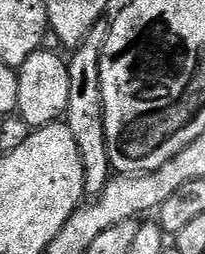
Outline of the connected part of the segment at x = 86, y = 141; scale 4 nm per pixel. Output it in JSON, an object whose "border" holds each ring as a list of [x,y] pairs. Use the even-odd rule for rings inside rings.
{"border":[[[102,20],[95,24],[78,46],[72,47],[68,55],[69,81],[67,108],[63,119],[71,128],[71,136],[75,136],[75,144],[79,144],[79,160],[83,162],[83,184],[85,193],[90,199],[97,198],[103,188],[107,188],[109,179],[114,173],[113,165],[107,152],[107,136],[105,135],[105,113],[103,112],[103,88],[99,76],[99,64],[103,56],[103,44],[109,35],[109,22]]]}

